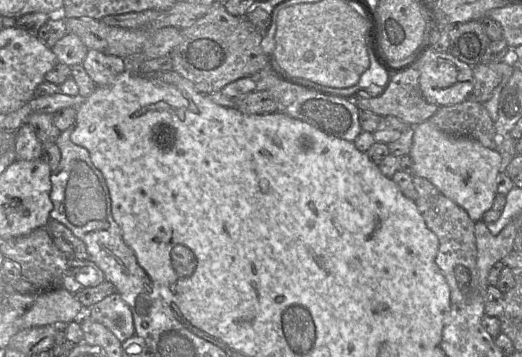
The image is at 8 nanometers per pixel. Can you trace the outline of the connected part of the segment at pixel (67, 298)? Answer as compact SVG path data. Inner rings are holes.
M65 288L40 291L31 309L17 320L20 330L38 326L63 326L79 320L85 307L75 294Z

